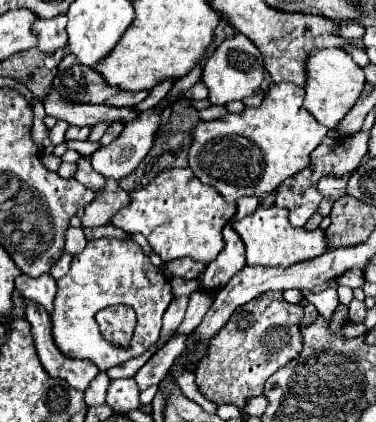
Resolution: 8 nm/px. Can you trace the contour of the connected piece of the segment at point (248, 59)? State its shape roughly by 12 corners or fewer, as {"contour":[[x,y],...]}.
{"contour":[[241,33],[207,59],[213,105],[255,95],[265,67]]}

